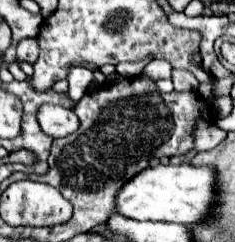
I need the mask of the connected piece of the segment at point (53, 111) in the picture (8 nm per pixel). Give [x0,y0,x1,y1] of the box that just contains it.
[39,104,79,138]

